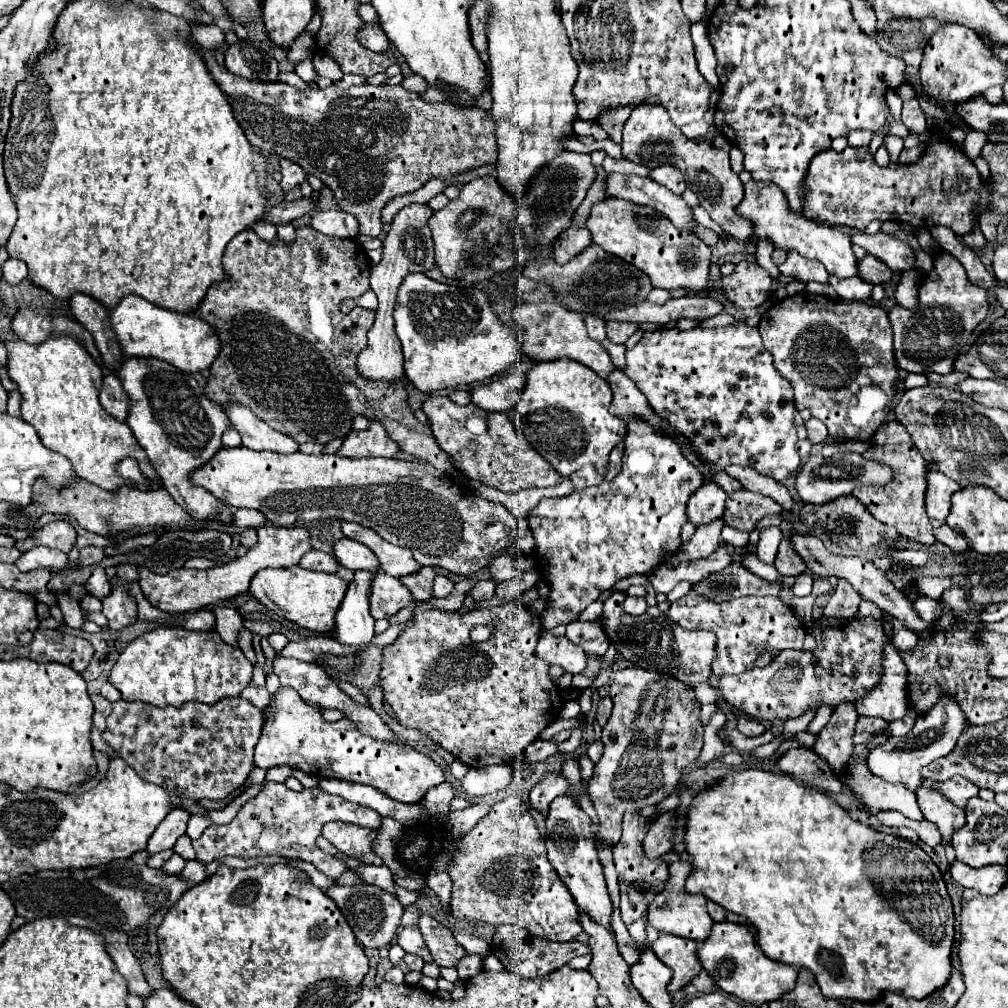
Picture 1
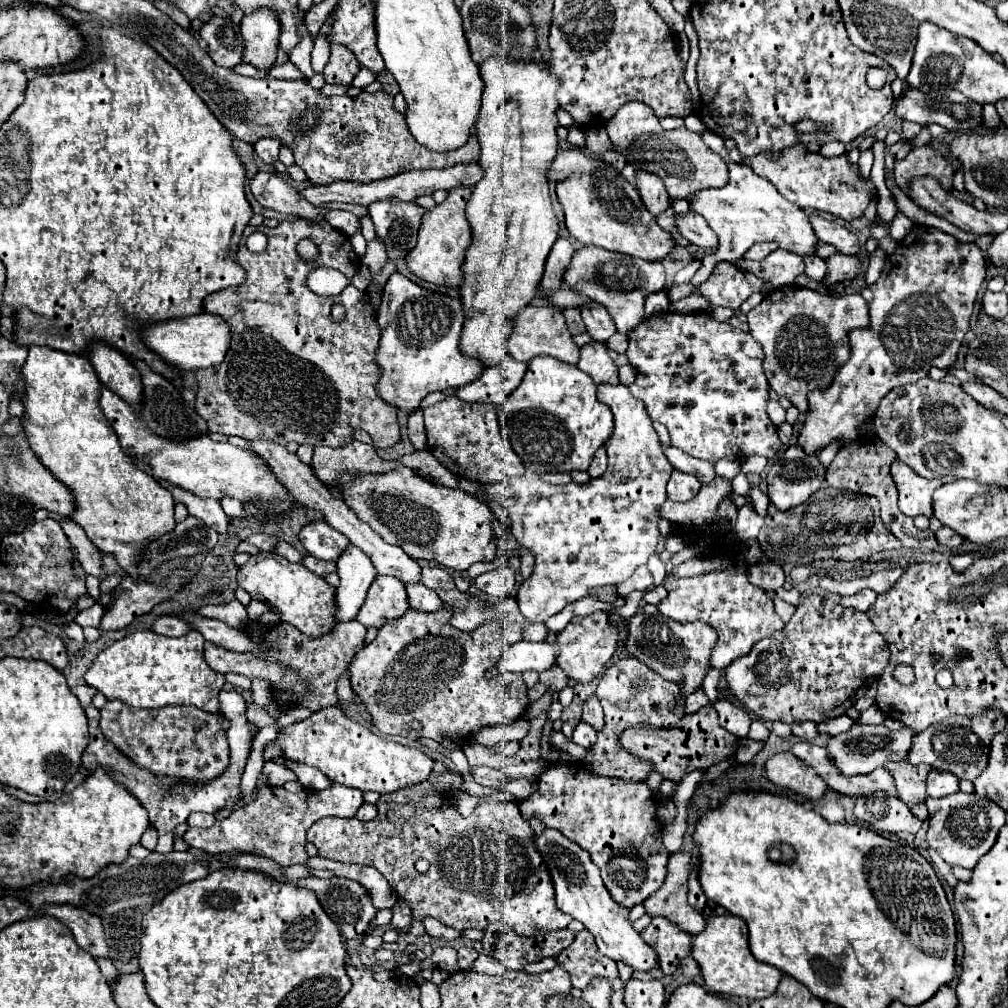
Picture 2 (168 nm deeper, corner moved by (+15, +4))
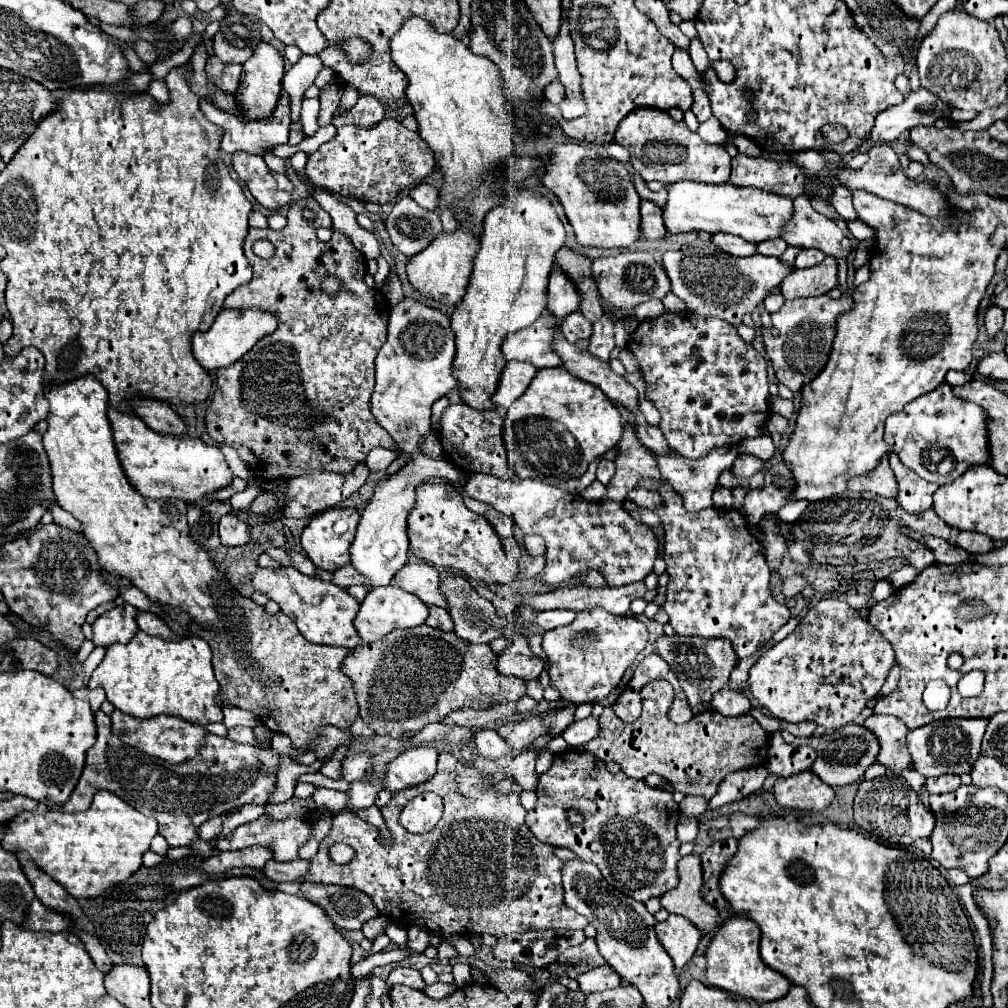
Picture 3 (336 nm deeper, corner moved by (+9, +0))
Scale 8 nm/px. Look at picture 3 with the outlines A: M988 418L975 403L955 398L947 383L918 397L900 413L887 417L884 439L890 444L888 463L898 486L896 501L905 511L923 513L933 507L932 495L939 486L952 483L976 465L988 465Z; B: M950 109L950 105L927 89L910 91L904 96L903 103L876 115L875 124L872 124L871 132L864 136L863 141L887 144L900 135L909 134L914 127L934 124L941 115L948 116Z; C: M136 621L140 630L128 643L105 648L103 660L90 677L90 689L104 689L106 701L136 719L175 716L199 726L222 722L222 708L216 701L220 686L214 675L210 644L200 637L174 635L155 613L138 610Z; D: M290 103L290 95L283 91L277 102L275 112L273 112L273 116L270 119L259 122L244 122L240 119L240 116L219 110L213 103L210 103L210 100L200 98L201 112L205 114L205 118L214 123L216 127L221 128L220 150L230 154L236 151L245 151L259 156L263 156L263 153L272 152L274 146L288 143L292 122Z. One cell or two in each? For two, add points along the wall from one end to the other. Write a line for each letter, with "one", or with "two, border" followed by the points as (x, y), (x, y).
A: two, border (890, 452), (894, 452), (899, 460), (920, 478), (939, 485)
B: one
C: two, border (139, 630), (172, 640), (179, 638)
D: one

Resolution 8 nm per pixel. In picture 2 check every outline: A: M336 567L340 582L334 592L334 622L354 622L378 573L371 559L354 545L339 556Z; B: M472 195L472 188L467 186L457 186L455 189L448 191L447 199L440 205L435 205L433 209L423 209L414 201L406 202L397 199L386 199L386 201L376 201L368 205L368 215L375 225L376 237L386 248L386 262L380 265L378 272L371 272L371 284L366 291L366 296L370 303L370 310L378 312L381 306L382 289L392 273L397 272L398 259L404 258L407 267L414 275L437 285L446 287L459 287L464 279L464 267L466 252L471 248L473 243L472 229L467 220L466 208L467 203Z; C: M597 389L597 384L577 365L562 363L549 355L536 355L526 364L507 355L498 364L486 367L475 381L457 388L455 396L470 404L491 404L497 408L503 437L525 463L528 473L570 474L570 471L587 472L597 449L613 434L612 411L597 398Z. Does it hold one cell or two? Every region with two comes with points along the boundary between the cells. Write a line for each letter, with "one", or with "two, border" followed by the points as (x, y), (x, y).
A: one
B: two, border (426, 210), (420, 218), (414, 247), (403, 257)
C: two, border (528, 364), (516, 389), (498, 408)

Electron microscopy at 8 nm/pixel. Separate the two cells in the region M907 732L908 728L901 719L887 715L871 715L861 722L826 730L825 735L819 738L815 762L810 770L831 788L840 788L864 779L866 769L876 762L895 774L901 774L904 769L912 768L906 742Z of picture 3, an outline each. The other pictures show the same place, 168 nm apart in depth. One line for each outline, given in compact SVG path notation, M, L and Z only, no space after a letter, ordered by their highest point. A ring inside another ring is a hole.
M871 715L863 719L861 724L871 731L871 734L875 734L879 742L876 762L895 774L912 768L906 742L908 728L901 719L887 715Z
M857 722L839 729L826 730L825 735L819 738L819 745L815 752L815 762L810 767L812 774L817 775L831 788L840 788L864 779L866 769L876 763L879 742L875 734L871 734L871 731L862 727L861 722Z

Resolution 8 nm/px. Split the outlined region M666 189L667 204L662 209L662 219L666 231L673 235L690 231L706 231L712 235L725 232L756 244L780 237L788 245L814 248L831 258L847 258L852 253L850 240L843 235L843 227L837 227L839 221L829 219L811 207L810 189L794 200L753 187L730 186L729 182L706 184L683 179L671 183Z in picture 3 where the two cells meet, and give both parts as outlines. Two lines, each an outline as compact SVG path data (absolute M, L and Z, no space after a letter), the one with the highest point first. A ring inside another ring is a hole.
M680 180L666 186L667 204L662 209L662 219L666 231L678 233L706 231L712 235L720 232L737 235L750 243L762 243L766 239L780 237L781 228L793 215L791 198L775 193L768 193L753 187L730 186L729 182L722 184L698 183L698 181Z
M807 189L802 194L799 194L799 197L792 200L793 215L781 228L780 238L793 247L801 247L801 249L814 248L831 258L847 258L852 253L852 250L849 238L843 235L843 227L837 227L839 221L829 219L813 209L811 207L811 198L812 190Z

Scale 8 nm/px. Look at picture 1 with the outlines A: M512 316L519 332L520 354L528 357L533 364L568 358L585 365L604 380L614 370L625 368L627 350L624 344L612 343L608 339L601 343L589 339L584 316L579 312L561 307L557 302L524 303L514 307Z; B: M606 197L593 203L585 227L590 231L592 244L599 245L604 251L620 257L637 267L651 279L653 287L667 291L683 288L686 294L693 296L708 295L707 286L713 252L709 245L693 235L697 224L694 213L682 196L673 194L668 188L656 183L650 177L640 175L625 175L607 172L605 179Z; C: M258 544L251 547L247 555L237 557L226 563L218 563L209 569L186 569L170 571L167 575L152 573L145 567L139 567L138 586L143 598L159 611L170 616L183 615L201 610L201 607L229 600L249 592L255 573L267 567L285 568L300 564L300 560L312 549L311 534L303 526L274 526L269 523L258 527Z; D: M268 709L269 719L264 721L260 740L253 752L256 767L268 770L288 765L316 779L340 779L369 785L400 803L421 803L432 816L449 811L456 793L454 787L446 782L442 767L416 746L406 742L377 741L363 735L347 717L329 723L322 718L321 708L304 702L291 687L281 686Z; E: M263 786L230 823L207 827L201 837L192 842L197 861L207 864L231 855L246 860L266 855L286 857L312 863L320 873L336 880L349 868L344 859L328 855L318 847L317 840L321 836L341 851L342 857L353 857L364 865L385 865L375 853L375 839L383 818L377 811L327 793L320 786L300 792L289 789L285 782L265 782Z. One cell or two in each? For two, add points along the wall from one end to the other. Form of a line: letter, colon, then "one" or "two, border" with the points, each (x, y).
A: two, border (601, 343), (608, 356), (616, 369)
B: two, border (606, 197), (617, 196), (632, 200), (641, 205), (650, 206), (675, 226), (692, 234)
C: one
D: two, border (445, 782), (440, 782), (430, 788), (421, 799), (421, 802)
E: two, border (377, 830), (336, 819), (328, 821), (321, 828), (321, 835)

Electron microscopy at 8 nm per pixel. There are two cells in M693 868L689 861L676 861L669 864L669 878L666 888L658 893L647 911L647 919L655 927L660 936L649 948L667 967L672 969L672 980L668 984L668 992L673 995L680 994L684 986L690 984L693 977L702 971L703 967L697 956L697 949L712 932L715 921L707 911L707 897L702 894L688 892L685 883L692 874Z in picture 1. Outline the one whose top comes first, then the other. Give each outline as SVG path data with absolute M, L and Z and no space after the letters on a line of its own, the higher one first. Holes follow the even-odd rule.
M676 861L669 864L669 878L666 888L658 893L647 911L647 919L652 927L659 932L671 933L686 939L697 941L700 945L712 932L715 921L712 920L707 911L707 897L702 894L688 892L685 883L688 876L692 874L693 868L689 861Z
M660 932L660 936L649 948L667 967L672 969L672 980L668 984L668 992L680 994L684 986L690 984L693 977L702 971L703 967L697 956L699 945L697 941L686 939L671 933Z

